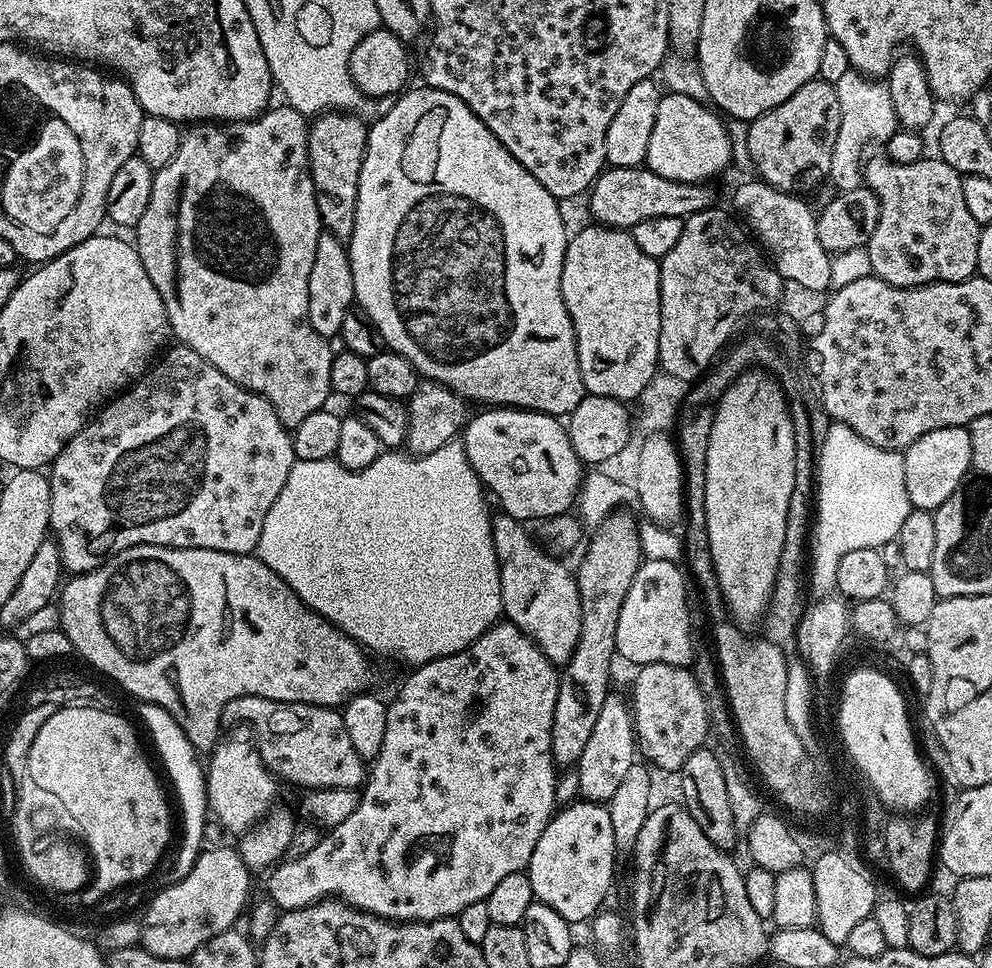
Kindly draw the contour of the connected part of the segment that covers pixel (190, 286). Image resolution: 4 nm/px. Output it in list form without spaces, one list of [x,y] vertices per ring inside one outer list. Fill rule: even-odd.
[[[287,106],[275,108],[269,107],[267,110],[254,117],[252,120],[234,120],[231,122],[200,122],[192,128],[183,133],[180,145],[178,146],[178,154],[174,154],[174,158],[170,158],[170,162],[166,162],[166,166],[155,169],[154,172],[154,186],[150,190],[150,202],[146,206],[146,214],[142,214],[142,218],[136,224],[134,229],[134,243],[136,246],[136,253],[142,258],[142,266],[146,266],[146,274],[150,274],[150,282],[154,282],[154,286],[158,290],[158,294],[164,303],[164,309],[168,315],[168,327],[171,335],[176,336],[181,345],[190,350],[197,352],[200,357],[206,362],[210,362],[218,370],[222,370],[222,374],[226,374],[226,378],[230,378],[238,386],[242,386],[247,392],[256,392],[260,396],[265,396],[270,402],[270,406],[274,406],[274,410],[278,414],[278,418],[284,423],[284,427],[291,430],[298,426],[298,422],[302,422],[302,418],[307,418],[309,414],[314,414],[319,408],[325,407],[329,402],[328,396],[333,395],[332,387],[330,386],[330,366],[332,365],[332,358],[334,355],[334,348],[331,348],[329,341],[316,333],[314,326],[310,326],[310,318],[308,317],[308,299],[310,298],[310,266],[314,266],[314,250],[318,246],[318,238],[322,231],[320,222],[320,215],[318,214],[318,202],[314,194],[314,182],[312,175],[308,169],[308,129],[310,127],[309,121],[306,119],[303,112],[294,110]]]

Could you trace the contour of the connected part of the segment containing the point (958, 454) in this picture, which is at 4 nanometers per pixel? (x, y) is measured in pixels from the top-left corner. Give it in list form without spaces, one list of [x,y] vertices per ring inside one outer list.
[[[967,427],[939,428],[922,434],[911,446],[903,449],[904,473],[906,474],[906,494],[913,508],[921,508],[935,513],[936,509],[950,498],[950,494],[965,483],[964,475],[969,475],[972,466],[970,454],[970,434]]]

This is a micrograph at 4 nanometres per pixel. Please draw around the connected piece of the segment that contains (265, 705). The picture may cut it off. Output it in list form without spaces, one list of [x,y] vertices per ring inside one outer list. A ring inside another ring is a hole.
[[[243,696],[234,698],[224,707],[225,725],[239,725],[236,724],[239,720],[252,724],[250,732],[262,762],[283,783],[285,780],[288,784],[297,784],[303,790],[359,789],[366,779],[366,762],[358,750],[350,746],[350,734],[346,734],[343,715],[337,709]]]

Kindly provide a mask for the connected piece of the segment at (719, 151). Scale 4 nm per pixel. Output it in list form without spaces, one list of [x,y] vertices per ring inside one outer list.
[[[671,91],[661,95],[646,161],[651,172],[674,182],[699,184],[711,181],[711,176],[731,164],[731,140],[725,121],[707,103]]]

